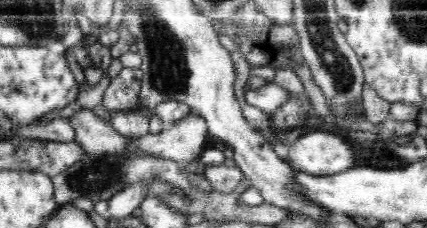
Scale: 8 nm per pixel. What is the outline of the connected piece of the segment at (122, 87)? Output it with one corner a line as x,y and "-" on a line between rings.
124,66
105,89
102,98
103,108
109,113
137,109
143,77
144,72
139,66

